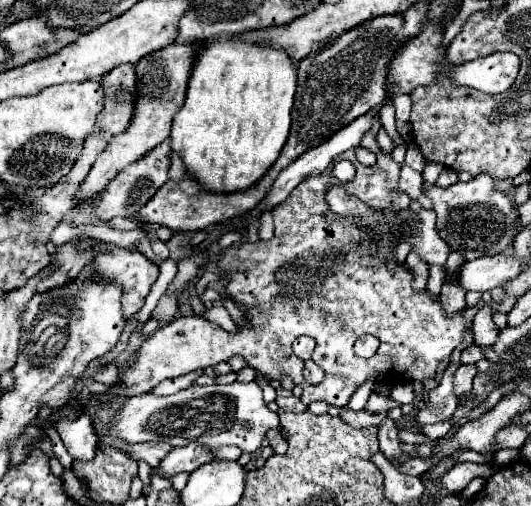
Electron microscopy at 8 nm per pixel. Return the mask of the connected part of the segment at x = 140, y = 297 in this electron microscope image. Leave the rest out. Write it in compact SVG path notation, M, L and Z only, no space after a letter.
M98 247L96 257L96 277L108 277L120 281L124 287L124 317L132 317L144 305L152 283L158 277L158 265L150 263L140 251L122 247Z

